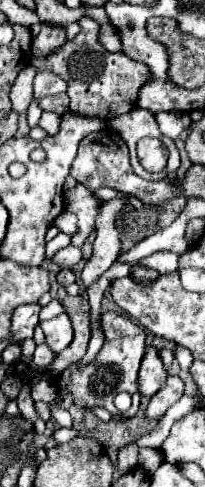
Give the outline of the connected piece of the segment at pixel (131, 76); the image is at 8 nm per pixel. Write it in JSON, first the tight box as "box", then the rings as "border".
{"box":[30,17,150,119],"border":[[[86,17],[86,21],[78,23],[80,33],[54,51],[50,57],[32,59],[30,63],[38,67],[38,71],[52,71],[68,83],[70,111],[86,117],[114,119],[116,115],[128,113],[136,107],[138,91],[146,81],[150,81],[150,71],[146,65],[130,61],[122,53],[108,53],[98,43],[98,23]]]}

